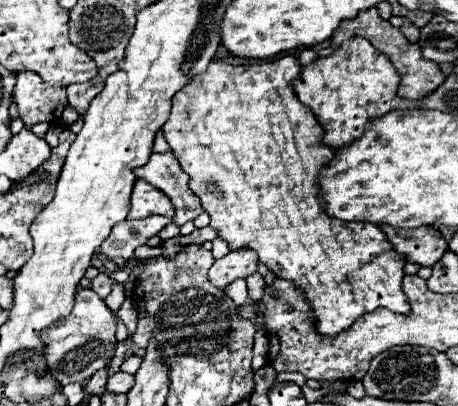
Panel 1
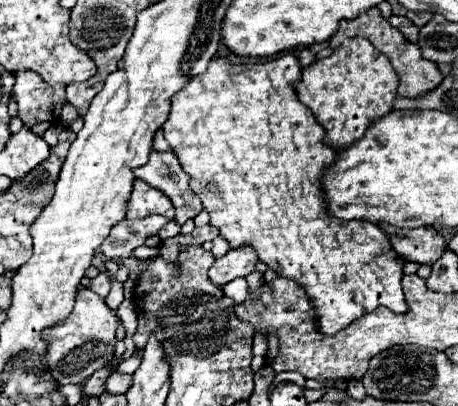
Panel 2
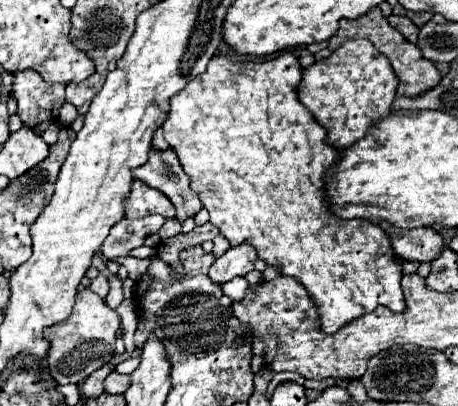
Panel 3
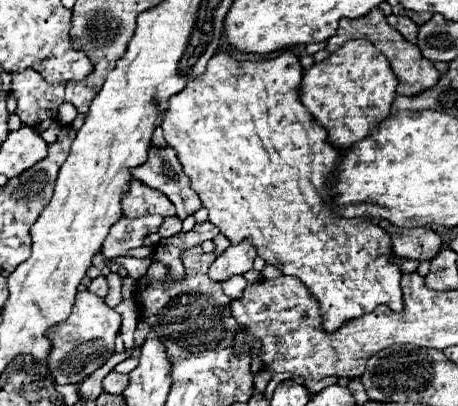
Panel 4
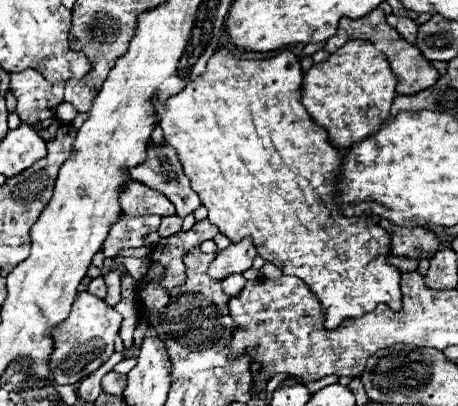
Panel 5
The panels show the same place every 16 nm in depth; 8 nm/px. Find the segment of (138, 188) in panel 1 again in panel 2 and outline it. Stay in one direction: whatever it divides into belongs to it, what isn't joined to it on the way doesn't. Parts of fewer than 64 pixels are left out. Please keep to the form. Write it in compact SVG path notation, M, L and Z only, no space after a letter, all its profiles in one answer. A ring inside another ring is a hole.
M136 180L128 202L128 218L146 218L150 214L162 214L166 218L172 218L172 202L160 190L152 188L142 180Z

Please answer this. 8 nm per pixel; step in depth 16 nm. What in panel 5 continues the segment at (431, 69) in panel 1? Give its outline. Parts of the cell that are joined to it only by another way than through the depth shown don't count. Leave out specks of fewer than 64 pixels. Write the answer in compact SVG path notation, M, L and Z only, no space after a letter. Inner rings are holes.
M374 8L370 14L366 14L366 16L358 18L358 20L342 18L342 20L340 20L340 26L338 26L338 32L326 42L324 50L328 50L328 52L332 54L332 52L336 52L344 42L348 42L348 40L352 40L352 38L370 40L380 52L386 54L386 58L388 58L388 62L390 62L390 66L392 66L392 72L394 72L396 78L398 78L398 86L396 86L396 92L398 92L398 94L416 94L416 92L420 92L420 90L426 90L426 88L434 86L436 80L440 78L438 70L422 56L422 52L420 52L414 44L406 42L394 28L388 26L382 8Z

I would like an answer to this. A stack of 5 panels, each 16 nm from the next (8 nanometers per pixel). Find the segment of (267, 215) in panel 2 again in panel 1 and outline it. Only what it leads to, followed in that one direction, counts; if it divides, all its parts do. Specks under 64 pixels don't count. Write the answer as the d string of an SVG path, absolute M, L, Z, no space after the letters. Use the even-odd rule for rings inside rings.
M282 56L278 60L270 60L264 64L246 64L246 66L230 66L224 64L222 60L212 60L208 70L204 74L198 74L192 80L192 90L190 92L176 92L172 98L172 112L170 118L166 120L166 124L162 126L164 138L170 146L170 152L174 154L174 158L178 160L180 168L190 176L190 190L200 198L204 210L210 216L210 226L218 232L218 238L226 240L230 250L240 250L240 248L252 248L258 254L258 260L262 264L268 266L270 272L274 272L276 278L288 280L292 282L298 290L304 292L310 310L312 310L312 322L316 324L316 330L322 336L336 336L340 332L344 332L344 328L350 328L354 324L356 318L360 318L362 314L368 314L372 310L376 310L378 306L384 306L388 310L400 312L400 314L408 314L410 312L410 304L406 294L402 292L402 278L404 278L404 264L408 262L408 258L404 254L398 254L394 250L394 246L390 248L390 242L386 240L384 232L376 226L376 224L368 224L368 222L352 222L352 224L344 224L340 220L332 220L320 206L320 198L318 198L318 182L316 176L320 172L320 168L324 164L328 164L334 156L334 150L330 150L328 146L322 144L322 136L324 130L320 128L320 124L316 122L312 110L308 106L304 106L292 88L292 80L296 80L296 76L300 76L300 64L294 56Z

